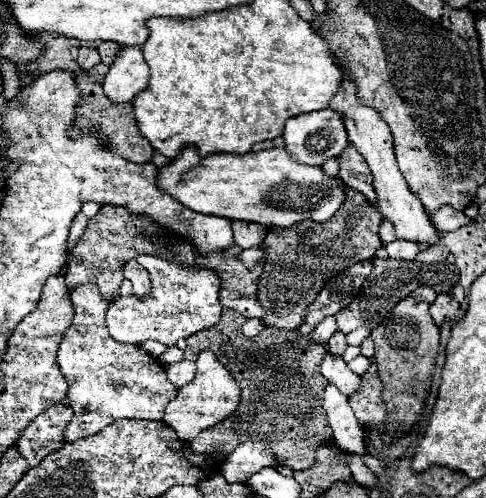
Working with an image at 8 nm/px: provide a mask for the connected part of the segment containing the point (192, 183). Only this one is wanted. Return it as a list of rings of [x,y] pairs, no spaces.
[[[185,146],[169,164],[159,168],[157,188],[195,212],[257,222],[267,228],[291,226],[303,218],[323,222],[331,218],[345,200],[345,186],[341,180],[327,178],[321,168],[291,160],[283,148],[201,156],[195,146]]]

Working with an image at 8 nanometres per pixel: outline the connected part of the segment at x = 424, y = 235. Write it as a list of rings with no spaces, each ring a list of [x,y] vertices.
[[[349,78],[341,80],[339,92],[331,98],[331,108],[335,108],[335,112],[343,114],[343,124],[345,124],[349,140],[357,146],[357,150],[361,152],[361,156],[369,164],[369,170],[373,174],[373,188],[377,192],[379,212],[385,220],[393,222],[397,238],[419,242],[421,248],[429,248],[429,246],[441,242],[437,228],[429,220],[427,212],[423,212],[419,198],[407,188],[407,182],[397,168],[397,160],[395,160],[395,152],[393,152],[393,144],[391,144],[391,132],[389,132],[385,120],[373,108],[359,104],[359,100],[355,96],[355,82],[353,80],[349,80]]]

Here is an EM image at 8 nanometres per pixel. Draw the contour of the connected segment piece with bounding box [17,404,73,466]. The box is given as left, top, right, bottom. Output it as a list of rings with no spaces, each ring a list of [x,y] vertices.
[[[55,404],[41,412],[23,432],[17,446],[21,454],[27,458],[29,466],[37,466],[47,454],[55,452],[59,446],[65,444],[63,432],[71,422],[73,412],[69,406]]]

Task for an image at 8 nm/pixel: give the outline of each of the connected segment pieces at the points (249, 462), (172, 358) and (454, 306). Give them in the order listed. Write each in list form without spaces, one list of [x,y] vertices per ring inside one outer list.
[[[247,440],[227,456],[221,474],[227,482],[245,482],[251,474],[273,464],[275,454],[265,440]]]
[[[171,346],[169,350],[165,350],[161,356],[159,356],[159,360],[163,362],[163,364],[171,364],[171,362],[179,362],[179,360],[184,359],[184,352],[181,348],[177,348],[177,346]]]
[[[439,294],[431,304],[431,316],[435,324],[441,328],[445,322],[453,324],[459,318],[459,304],[451,294]]]

